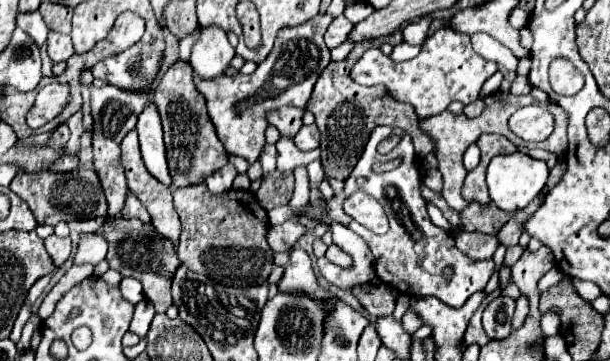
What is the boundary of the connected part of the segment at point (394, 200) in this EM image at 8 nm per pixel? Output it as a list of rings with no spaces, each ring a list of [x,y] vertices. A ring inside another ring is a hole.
[[[377,127],[377,129],[373,129],[361,159],[353,167],[353,173],[345,179],[343,191],[333,195],[333,199],[327,199],[323,209],[319,209],[315,205],[305,205],[305,207],[297,209],[295,215],[309,217],[309,219],[313,219],[317,223],[323,223],[323,225],[331,225],[331,223],[337,221],[337,223],[353,229],[355,233],[359,233],[365,239],[365,243],[369,245],[371,253],[375,255],[375,273],[377,273],[377,277],[383,283],[395,287],[399,293],[415,295],[415,297],[437,297],[445,305],[461,307],[473,293],[485,289],[489,277],[495,271],[495,263],[493,263],[493,259],[489,259],[489,261],[473,261],[473,259],[469,259],[467,255],[463,255],[455,247],[453,235],[449,235],[447,231],[443,231],[443,229],[439,229],[439,227],[435,227],[431,223],[431,219],[427,215],[425,199],[421,197],[421,185],[423,185],[423,171],[421,171],[419,163],[415,161],[411,137],[401,129]],[[391,135],[401,137],[401,141],[397,143],[397,147],[391,153],[381,155],[377,151],[377,145],[381,141],[385,141],[387,137],[391,137]],[[395,157],[401,159],[401,165],[397,169],[387,171],[387,173],[373,173],[371,171],[373,163],[377,163],[377,161],[393,161]],[[357,175],[365,177],[365,183],[361,185],[361,191],[373,195],[383,205],[383,209],[385,209],[385,213],[389,217],[391,227],[389,227],[389,231],[385,235],[375,235],[375,233],[367,231],[365,227],[355,223],[349,215],[345,215],[343,209],[341,209],[345,197],[349,197],[353,191],[359,189],[359,183],[355,183]],[[445,267],[453,269],[453,275],[449,279],[445,279],[445,275],[443,275]],[[441,279],[449,281],[449,283],[441,285]],[[439,291],[443,291],[443,295]]]

